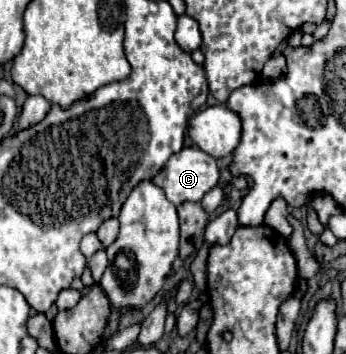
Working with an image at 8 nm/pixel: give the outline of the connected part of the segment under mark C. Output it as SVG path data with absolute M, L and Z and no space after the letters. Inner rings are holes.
M197 146L173 154L163 170L163 192L175 206L183 202L199 202L219 182L215 158L201 152Z

